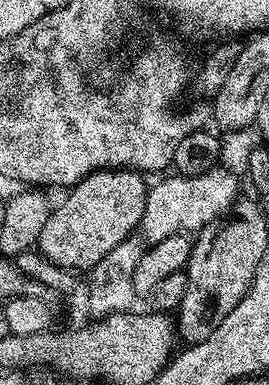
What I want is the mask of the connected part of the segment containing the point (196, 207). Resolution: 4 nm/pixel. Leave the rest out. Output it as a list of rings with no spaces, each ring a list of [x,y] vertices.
[[[222,164],[200,176],[186,176],[177,172],[171,175],[171,178],[160,179],[155,186],[153,183],[146,192],[146,207],[140,234],[150,244],[173,234],[203,230],[207,224],[221,218],[240,197],[239,175]]]

